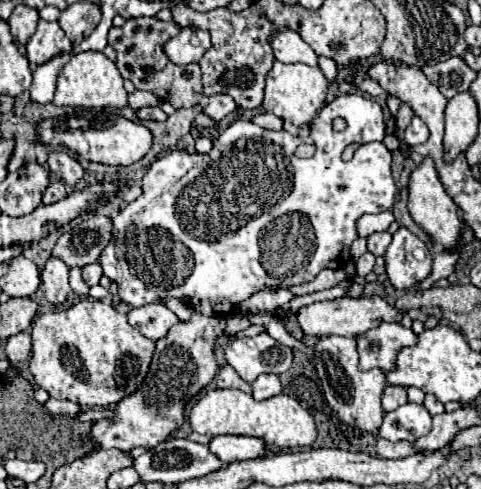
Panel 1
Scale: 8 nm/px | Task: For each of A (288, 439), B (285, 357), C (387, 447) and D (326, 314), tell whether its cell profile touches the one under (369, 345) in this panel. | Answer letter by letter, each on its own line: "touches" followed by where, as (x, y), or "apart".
A: apart
B: apart
C: apart
D: touches (378, 326)

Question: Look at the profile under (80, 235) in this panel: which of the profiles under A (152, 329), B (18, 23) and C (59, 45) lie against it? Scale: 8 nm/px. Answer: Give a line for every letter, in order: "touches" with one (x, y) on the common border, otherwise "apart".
A: apart
B: apart
C: apart

